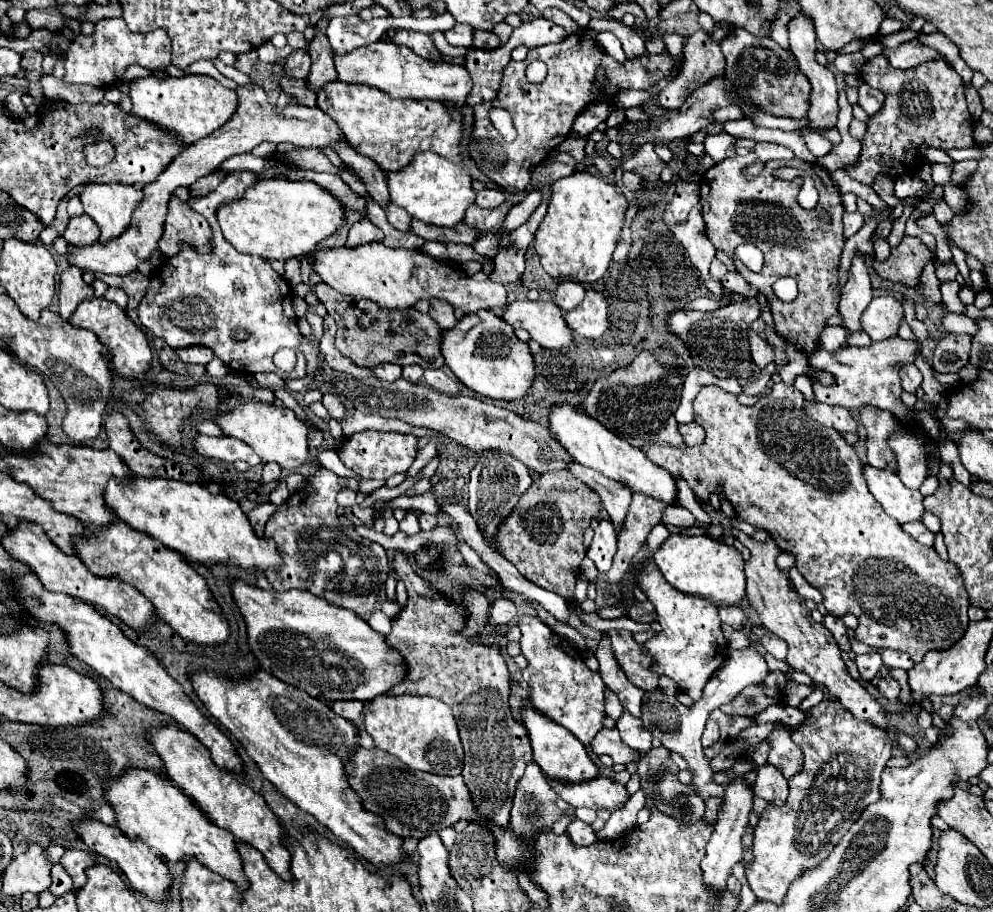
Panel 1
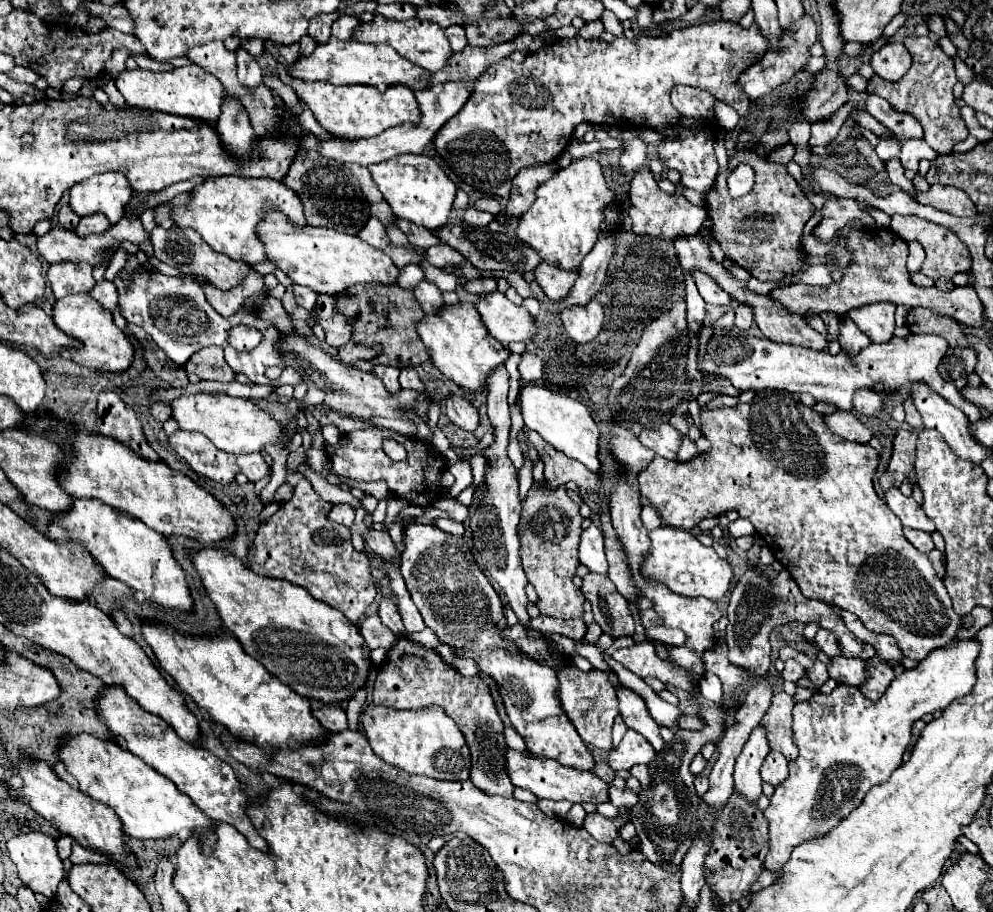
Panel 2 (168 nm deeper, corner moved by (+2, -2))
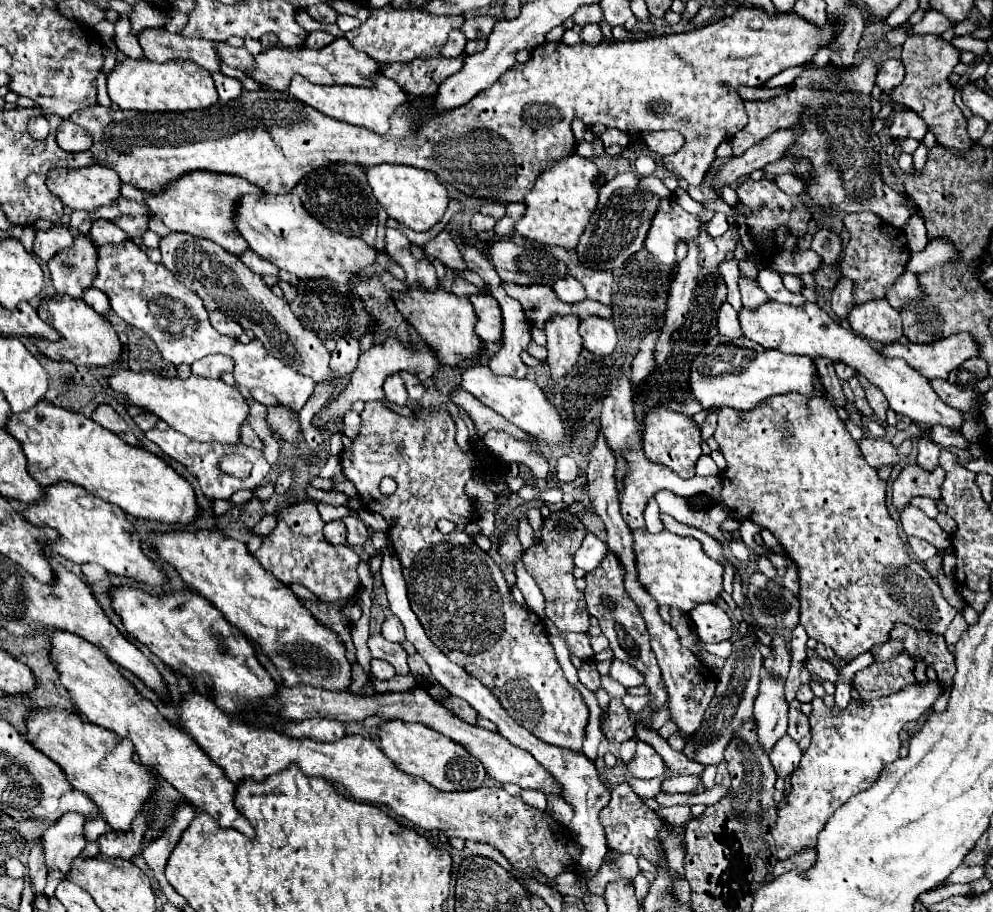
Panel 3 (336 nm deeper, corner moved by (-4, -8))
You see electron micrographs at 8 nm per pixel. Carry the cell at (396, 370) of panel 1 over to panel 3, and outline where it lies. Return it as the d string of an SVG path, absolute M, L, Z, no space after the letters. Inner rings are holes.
M390 375L386 381L384 381L384 393L386 393L386 399L398 407L404 407L406 401L408 401L408 393L406 393L406 387L404 385L398 385L402 383L400 375Z

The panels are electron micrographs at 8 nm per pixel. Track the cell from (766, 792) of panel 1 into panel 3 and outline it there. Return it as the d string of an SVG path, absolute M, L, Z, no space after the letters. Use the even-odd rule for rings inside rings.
M784 735L776 743L776 747L770 751L770 761L774 765L774 771L782 779L786 779L786 777L792 775L792 771L800 763L800 759L802 759L802 751L796 747L796 743L788 735Z

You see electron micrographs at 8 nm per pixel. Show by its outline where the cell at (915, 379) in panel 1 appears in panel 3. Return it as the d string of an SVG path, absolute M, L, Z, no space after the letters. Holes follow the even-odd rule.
M922 429L918 437L918 459L916 461L924 469L930 471L938 465L938 455L940 455L940 445L936 445L932 435L928 435L928 429Z

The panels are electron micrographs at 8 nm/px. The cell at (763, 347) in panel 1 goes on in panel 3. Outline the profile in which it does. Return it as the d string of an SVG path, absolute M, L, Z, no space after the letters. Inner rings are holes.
M740 277L740 295L742 295L742 305L750 311L756 311L762 303L768 301L768 295L756 285L754 279Z

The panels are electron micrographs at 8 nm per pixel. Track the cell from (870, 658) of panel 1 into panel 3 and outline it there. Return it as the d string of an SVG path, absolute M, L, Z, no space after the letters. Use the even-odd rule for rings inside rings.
M820 657L808 659L808 661L806 661L806 667L808 667L808 671L814 671L822 681L832 681L832 683L836 683L838 677L840 677L838 667L834 667L830 661L820 659Z

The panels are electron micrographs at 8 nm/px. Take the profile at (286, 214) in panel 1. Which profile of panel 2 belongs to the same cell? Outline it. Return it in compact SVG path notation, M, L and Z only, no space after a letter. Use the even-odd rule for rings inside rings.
M222 175L222 177L208 177L202 185L196 185L190 191L190 201L180 207L172 207L172 221L178 227L190 227L202 235L202 239L218 253L234 261L244 261L250 265L266 261L262 243L258 241L254 229L256 223L262 219L262 211L266 201L278 205L278 209L290 219L294 225L306 225L302 201L286 189L284 183L274 179L254 179L254 177L240 177L240 175Z

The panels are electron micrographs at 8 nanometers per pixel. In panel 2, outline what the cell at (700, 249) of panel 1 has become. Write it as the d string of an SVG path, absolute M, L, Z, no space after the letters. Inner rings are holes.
M692 271L694 279L696 279L696 285L698 285L698 291L702 295L702 299L708 303L708 305L728 305L730 303L730 295L726 291L722 291L716 281L712 281L710 275L702 273L702 271Z

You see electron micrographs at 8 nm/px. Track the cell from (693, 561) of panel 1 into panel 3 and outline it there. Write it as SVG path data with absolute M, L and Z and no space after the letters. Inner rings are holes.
M634 531L634 551L638 581L656 599L658 605L670 605L682 611L690 611L696 603L716 601L722 597L724 567L704 553L698 539L680 537L670 531L662 531L656 535L648 531Z

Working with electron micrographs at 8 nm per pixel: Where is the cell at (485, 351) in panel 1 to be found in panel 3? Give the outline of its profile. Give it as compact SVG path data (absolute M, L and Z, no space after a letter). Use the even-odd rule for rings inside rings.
M418 287L408 289L406 293L392 293L392 299L404 319L416 329L420 339L436 353L442 365L458 367L462 361L476 359L484 353L484 345L476 335L476 315L474 307L466 297L456 297L454 293L444 291L442 287L434 293L422 291Z

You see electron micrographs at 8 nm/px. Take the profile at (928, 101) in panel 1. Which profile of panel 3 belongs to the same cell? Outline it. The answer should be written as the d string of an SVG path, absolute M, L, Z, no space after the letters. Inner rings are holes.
M912 35L902 45L902 63L906 67L904 81L890 91L888 99L896 107L908 107L916 111L928 125L940 143L940 147L948 147L952 155L966 155L968 147L972 147L972 139L966 131L966 117L960 107L954 103L956 87L950 83L950 73L958 63L958 49L950 43L940 41L936 35Z

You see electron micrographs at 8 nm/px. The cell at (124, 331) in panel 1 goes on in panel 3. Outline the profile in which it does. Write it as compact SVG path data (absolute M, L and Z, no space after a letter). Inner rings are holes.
M54 297L54 299L44 299L38 307L40 317L54 327L60 335L62 341L50 343L44 339L36 339L38 349L54 359L54 361L68 361L76 363L78 367L108 367L114 365L120 355L122 355L122 343L108 323L108 319L100 313L96 313L92 307L88 307L82 299L70 299L70 297Z

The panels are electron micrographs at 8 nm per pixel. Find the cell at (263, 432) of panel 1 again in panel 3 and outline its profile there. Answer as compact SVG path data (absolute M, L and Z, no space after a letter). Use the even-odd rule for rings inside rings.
M116 371L114 377L108 379L110 387L128 397L132 405L144 407L150 413L158 415L172 429L188 435L194 441L212 441L224 445L240 445L242 425L250 415L250 407L246 399L228 387L220 379L204 379L190 375L188 379L172 377L164 379L154 373L134 373L134 371Z

